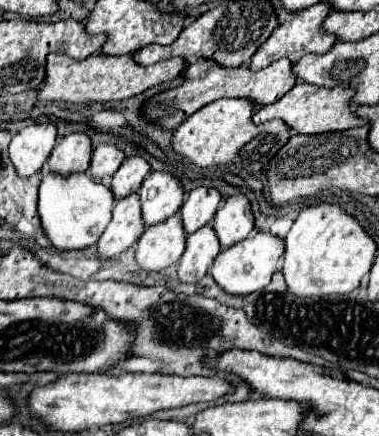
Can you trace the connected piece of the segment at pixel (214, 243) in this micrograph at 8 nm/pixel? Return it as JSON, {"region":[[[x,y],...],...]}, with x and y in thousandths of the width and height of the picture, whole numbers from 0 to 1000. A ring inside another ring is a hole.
{"region":[[[557,516],[530,521],[530,530],[515,530],[509,539],[493,539],[493,571],[472,599],[472,644],[478,649],[525,649],[551,612],[562,608],[573,580],[583,576],[578,548],[567,544],[567,530]]]}

